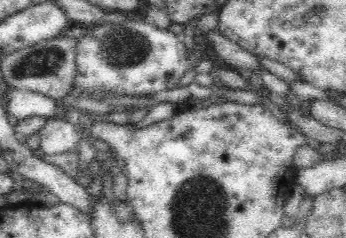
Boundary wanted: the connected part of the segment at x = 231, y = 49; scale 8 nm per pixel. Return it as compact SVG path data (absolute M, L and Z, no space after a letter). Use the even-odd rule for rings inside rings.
M216 28L213 29L213 31L208 31L201 35L204 35L205 38L211 42L213 52L215 52L219 58L222 58L227 64L230 64L237 70L245 68L245 70L255 72L255 70L264 69L261 63L259 63L256 54L243 50L236 42L229 41L225 36L221 35Z

